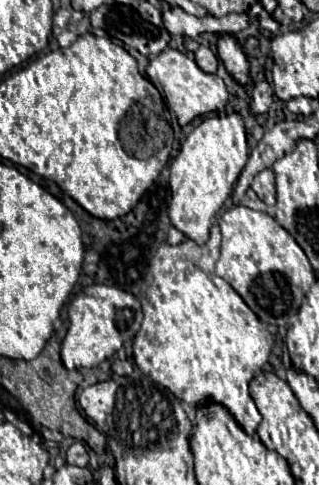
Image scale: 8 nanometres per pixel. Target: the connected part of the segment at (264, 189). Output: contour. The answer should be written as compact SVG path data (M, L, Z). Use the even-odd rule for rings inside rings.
M261 171L253 179L251 189L257 193L257 197L261 201L265 201L267 205L275 205L275 175L273 175L273 171Z

